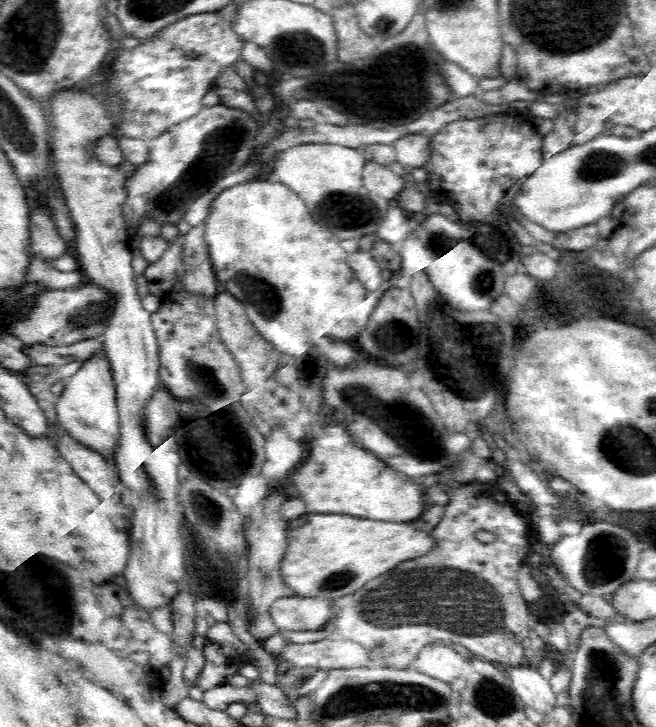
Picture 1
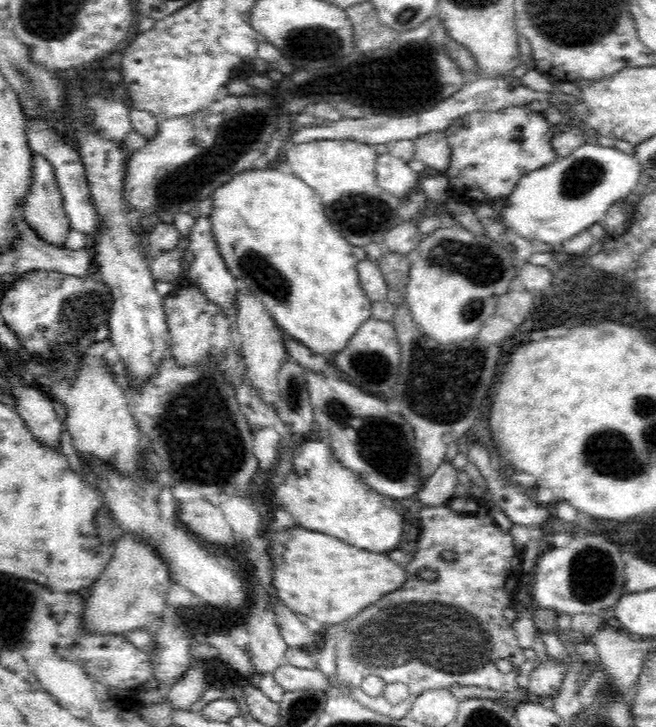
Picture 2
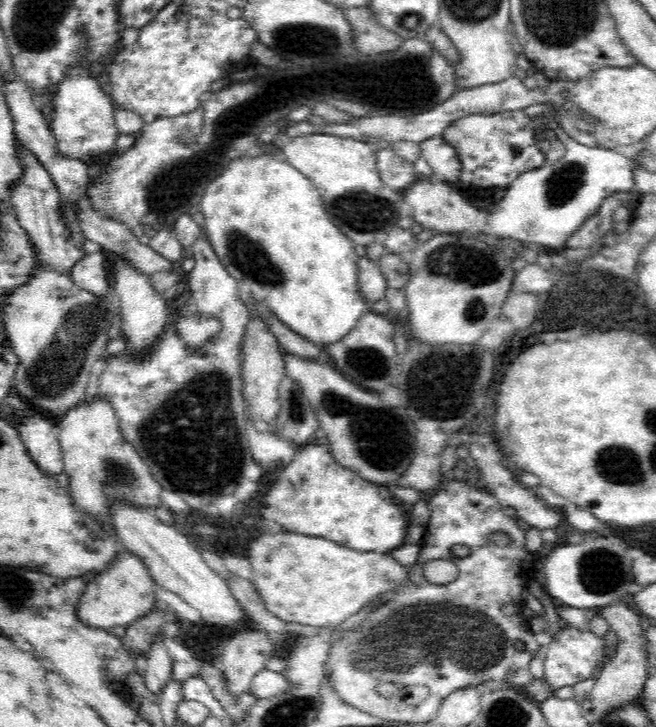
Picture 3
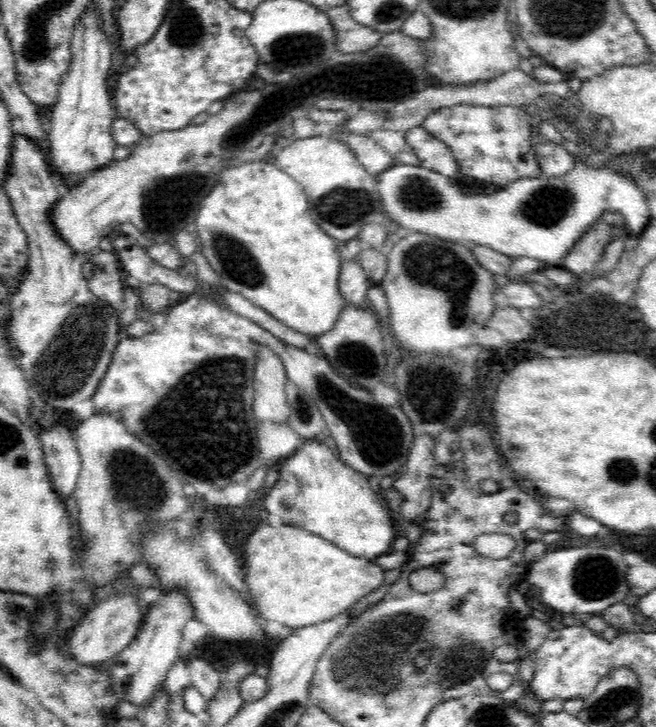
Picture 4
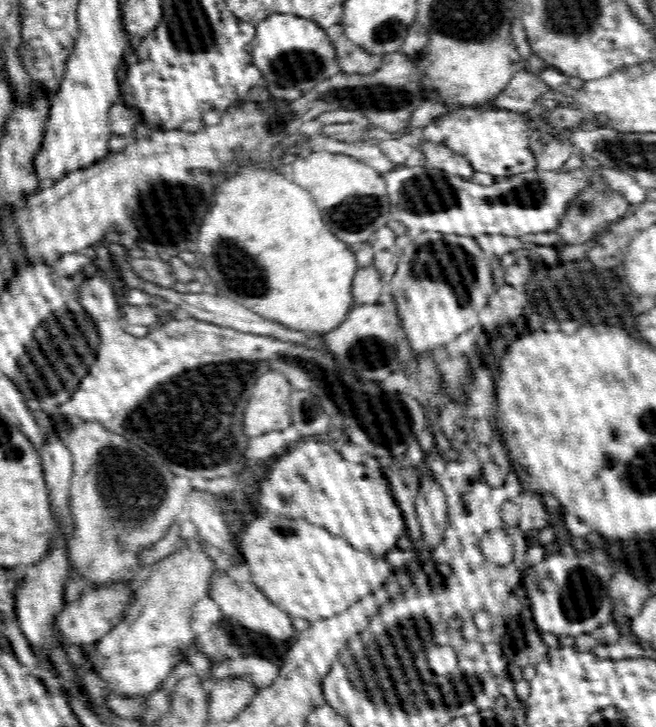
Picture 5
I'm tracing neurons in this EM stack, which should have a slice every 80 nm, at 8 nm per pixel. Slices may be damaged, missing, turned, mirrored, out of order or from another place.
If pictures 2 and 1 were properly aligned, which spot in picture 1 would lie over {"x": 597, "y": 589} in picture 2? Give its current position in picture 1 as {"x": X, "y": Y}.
{"x": 602, "y": 578}

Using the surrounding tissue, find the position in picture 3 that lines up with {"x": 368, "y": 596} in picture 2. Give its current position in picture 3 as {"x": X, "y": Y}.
{"x": 375, "y": 595}

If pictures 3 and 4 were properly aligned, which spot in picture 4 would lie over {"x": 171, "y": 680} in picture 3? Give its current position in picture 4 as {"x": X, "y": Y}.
{"x": 170, "y": 696}

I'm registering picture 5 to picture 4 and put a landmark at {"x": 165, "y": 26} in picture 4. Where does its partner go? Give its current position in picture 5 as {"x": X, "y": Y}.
{"x": 173, "y": 18}

